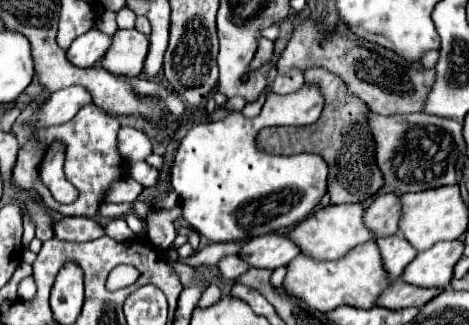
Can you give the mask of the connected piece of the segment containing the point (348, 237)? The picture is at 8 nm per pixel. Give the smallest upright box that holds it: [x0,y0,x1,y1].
[288,203,376,259]

